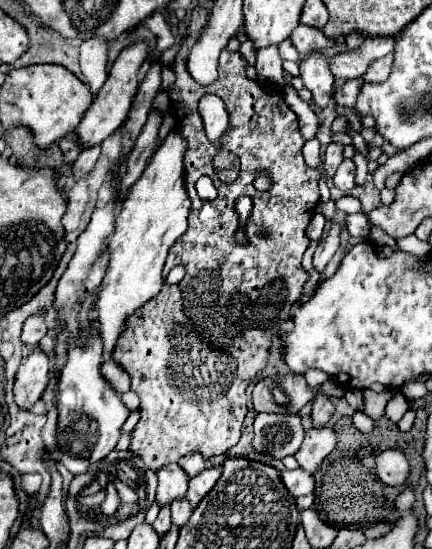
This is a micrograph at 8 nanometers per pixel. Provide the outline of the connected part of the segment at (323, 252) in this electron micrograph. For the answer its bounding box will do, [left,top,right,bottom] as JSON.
[314,220,342,274]

